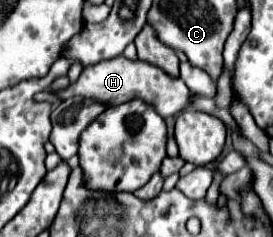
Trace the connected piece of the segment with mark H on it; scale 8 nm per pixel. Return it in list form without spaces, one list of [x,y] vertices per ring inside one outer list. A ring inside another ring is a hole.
[[[119,55],[119,57],[113,57],[111,61],[99,61],[97,65],[83,67],[79,79],[75,83],[69,83],[69,87],[61,89],[57,93],[57,97],[61,101],[65,101],[69,97],[89,97],[89,99],[109,103],[109,105],[121,105],[131,99],[143,99],[149,105],[153,105],[155,111],[165,119],[165,117],[171,117],[183,109],[187,109],[191,91],[187,89],[183,79],[167,77],[159,67],[153,67],[151,63],[145,63],[139,59],[129,61],[127,57]]]

